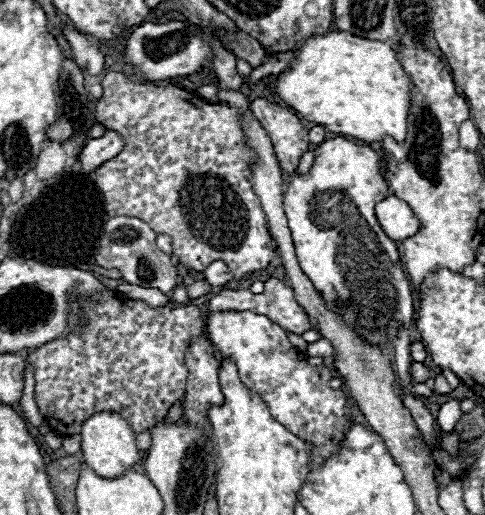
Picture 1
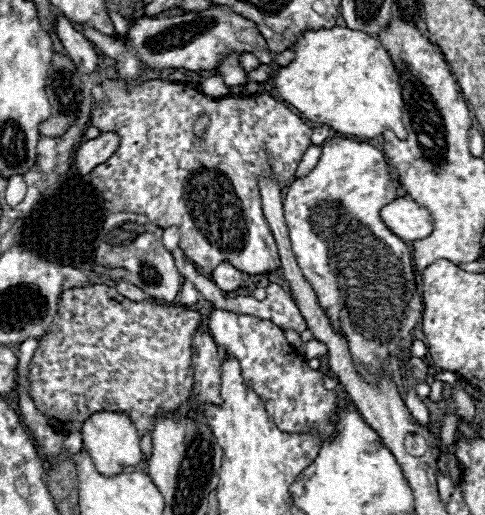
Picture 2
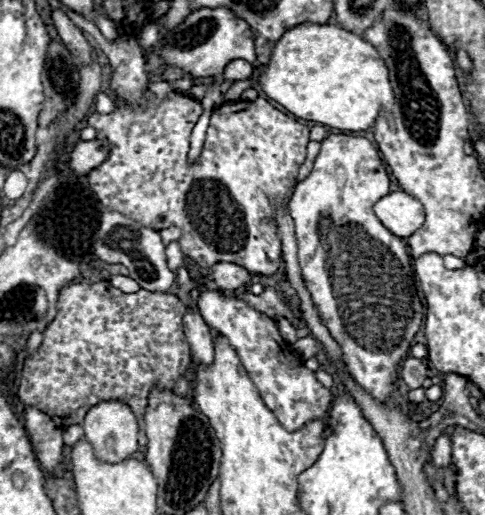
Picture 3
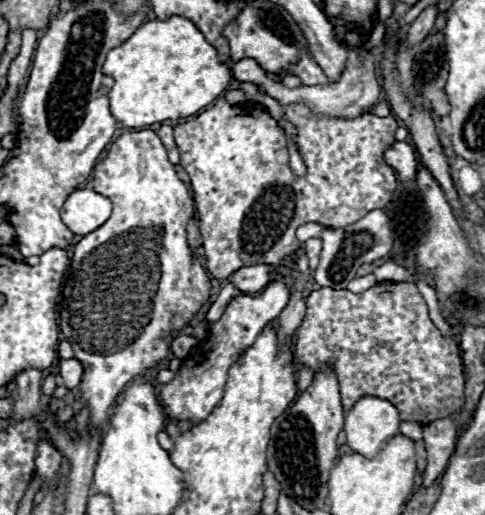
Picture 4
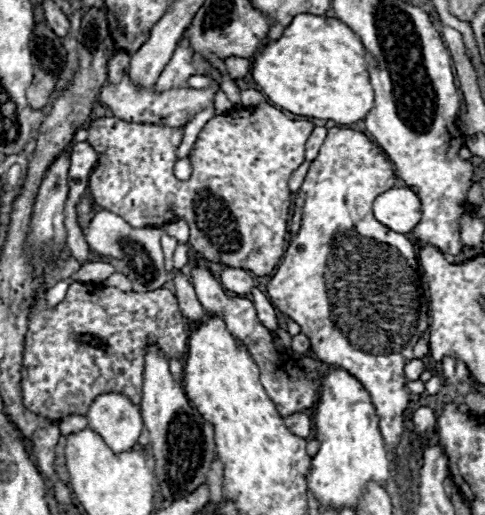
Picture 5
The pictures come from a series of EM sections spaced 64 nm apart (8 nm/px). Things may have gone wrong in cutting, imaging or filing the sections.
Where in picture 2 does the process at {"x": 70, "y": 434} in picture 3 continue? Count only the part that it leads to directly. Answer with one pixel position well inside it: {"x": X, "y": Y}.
{"x": 74, "y": 441}

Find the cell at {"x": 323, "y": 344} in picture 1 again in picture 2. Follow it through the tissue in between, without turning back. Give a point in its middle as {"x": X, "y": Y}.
{"x": 310, "y": 349}

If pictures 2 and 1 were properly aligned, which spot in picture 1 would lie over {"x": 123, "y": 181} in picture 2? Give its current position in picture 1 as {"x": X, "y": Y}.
{"x": 122, "y": 185}

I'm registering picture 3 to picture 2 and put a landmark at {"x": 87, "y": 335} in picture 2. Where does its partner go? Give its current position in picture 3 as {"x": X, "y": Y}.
{"x": 88, "y": 332}

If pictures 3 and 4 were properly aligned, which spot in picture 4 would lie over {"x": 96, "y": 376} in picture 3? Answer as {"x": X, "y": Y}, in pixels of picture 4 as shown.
{"x": 388, "y": 376}

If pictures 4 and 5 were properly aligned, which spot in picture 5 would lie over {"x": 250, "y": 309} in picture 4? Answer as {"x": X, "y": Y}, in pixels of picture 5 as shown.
{"x": 234, "y": 309}

